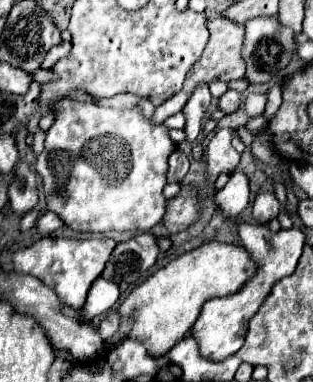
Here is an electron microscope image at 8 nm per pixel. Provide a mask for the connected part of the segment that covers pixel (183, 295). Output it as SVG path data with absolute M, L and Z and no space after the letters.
M222 242L202 244L200 248L172 260L172 264L156 270L128 294L120 306L120 330L106 340L106 346L118 344L124 338L138 338L144 342L150 356L162 356L188 334L200 316L204 302L236 294L254 274L256 264L244 246Z

